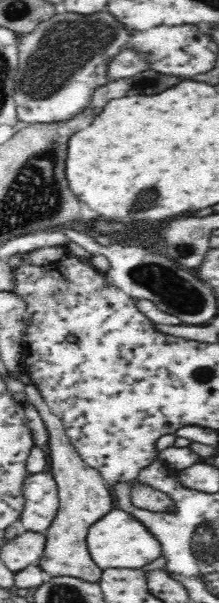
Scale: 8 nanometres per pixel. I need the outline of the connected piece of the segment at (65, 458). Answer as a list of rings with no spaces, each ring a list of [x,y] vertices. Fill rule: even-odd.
[[[28,384],[25,385],[25,393],[25,400],[38,410],[48,430],[49,442],[46,448],[50,459],[49,471],[54,474],[59,488],[59,510],[54,522],[45,532],[46,549],[44,549],[43,560],[40,560],[38,565],[51,578],[68,576],[84,582],[99,583],[102,580],[103,570],[92,559],[88,550],[88,532],[93,528],[94,523],[116,509],[112,489],[98,470],[87,466],[82,460],[66,434],[62,420],[52,414],[46,401],[39,395],[38,389]]]

